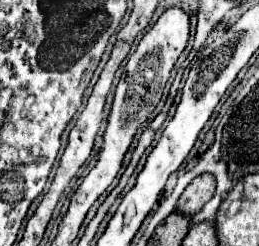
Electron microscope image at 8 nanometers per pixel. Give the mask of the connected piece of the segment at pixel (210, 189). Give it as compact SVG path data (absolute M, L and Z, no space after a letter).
M200 175L200 177L196 177L196 179L186 187L186 191L182 193L176 209L184 211L186 215L198 213L198 211L202 209L202 205L214 195L214 189L216 189L214 175Z

